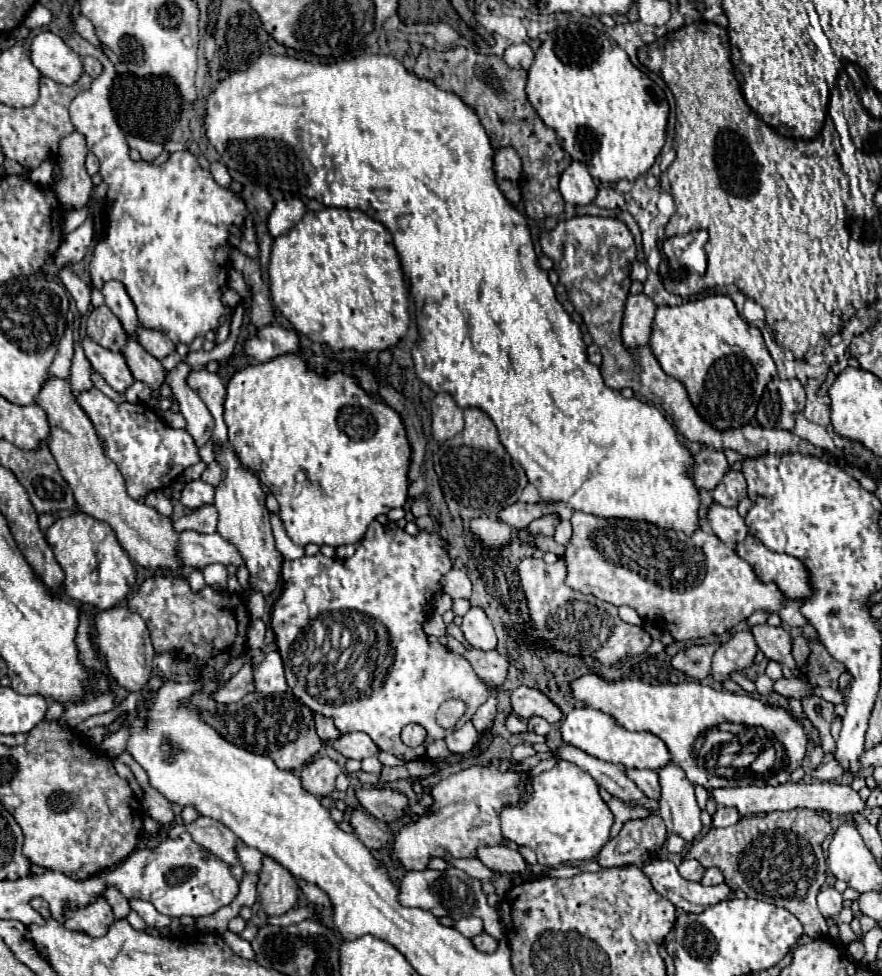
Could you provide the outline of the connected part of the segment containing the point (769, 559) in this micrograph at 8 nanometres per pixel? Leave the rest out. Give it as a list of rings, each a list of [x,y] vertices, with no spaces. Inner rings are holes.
[[[748,536],[738,544],[740,556],[754,568],[760,580],[780,584],[780,590],[792,598],[808,598],[814,594],[808,578],[808,568],[794,556],[768,550],[758,538]]]

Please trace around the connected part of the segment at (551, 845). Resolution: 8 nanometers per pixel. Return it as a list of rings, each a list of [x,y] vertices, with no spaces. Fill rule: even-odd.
[[[558,760],[548,772],[532,778],[534,794],[522,806],[508,806],[500,812],[506,840],[528,846],[538,854],[538,864],[554,868],[558,864],[590,862],[610,838],[614,814],[600,798],[596,780],[576,764]]]

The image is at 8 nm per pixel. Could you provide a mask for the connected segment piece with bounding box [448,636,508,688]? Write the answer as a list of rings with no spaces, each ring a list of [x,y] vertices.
[[[448,638],[448,648],[460,656],[464,656],[474,672],[490,686],[490,688],[498,688],[504,680],[506,680],[506,668],[508,668],[508,660],[504,656],[500,656],[496,650],[484,652],[484,650],[474,650],[474,648],[466,648],[462,646],[456,638]]]

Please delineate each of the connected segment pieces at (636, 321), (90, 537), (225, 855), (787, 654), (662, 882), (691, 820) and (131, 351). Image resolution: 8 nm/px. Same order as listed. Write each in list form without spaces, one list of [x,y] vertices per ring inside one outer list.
[[[646,294],[628,296],[622,320],[622,342],[628,350],[646,346],[652,334],[652,322],[656,314],[656,304]]]
[[[76,512],[68,518],[58,518],[46,530],[46,540],[64,572],[62,592],[76,602],[104,610],[114,608],[126,600],[136,584],[136,572],[128,554],[118,544],[114,532],[108,526],[100,524],[100,528],[104,528],[104,536],[98,536],[94,534],[94,524],[96,520],[84,512]]]
[[[200,816],[192,824],[180,824],[180,826],[170,828],[168,836],[176,838],[182,832],[188,832],[196,844],[200,844],[202,848],[206,848],[208,852],[212,852],[214,856],[218,856],[226,864],[238,864],[240,862],[238,860],[238,848],[244,842],[232,830],[224,828],[224,824]]]
[[[762,624],[762,626],[752,626],[750,630],[756,636],[756,642],[760,650],[766,654],[766,658],[782,666],[782,672],[786,678],[800,676],[800,670],[792,658],[792,638],[784,628]]]
[[[654,860],[646,864],[642,870],[650,878],[654,890],[684,912],[700,914],[704,908],[718,904],[720,900],[734,898],[732,890],[726,884],[702,886],[700,882],[684,880],[678,874],[676,864],[670,860]]]
[[[668,764],[660,770],[660,816],[668,828],[668,834],[678,834],[686,842],[692,842],[700,830],[700,808],[694,796],[694,784],[680,772],[680,766]]]
[[[126,334],[126,346],[124,346],[124,358],[126,364],[130,368],[130,372],[134,374],[136,380],[148,384],[152,388],[152,400],[148,402],[150,408],[156,410],[156,400],[160,396],[160,384],[164,380],[164,366],[158,358],[154,358],[152,354],[148,354],[140,342],[132,336]]]

